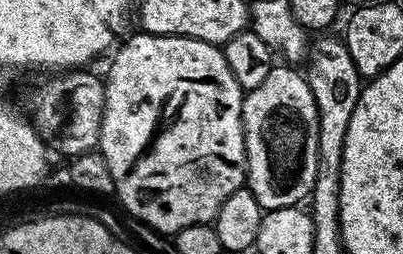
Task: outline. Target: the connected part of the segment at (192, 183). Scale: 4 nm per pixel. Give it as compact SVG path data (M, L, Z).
M136 31L123 46L114 50L115 58L111 61L111 70L105 73L105 111L101 123L98 152L103 154L105 163L109 163L109 171L113 171L115 193L119 201L139 221L144 221L151 229L159 233L174 235L185 227L206 225L214 222L217 211L221 211L221 203L233 195L233 191L244 188L247 180L247 152L245 151L245 135L243 134L243 98L245 90L233 79L233 71L229 71L229 63L225 63L225 55L218 45L207 41L198 41L192 37L162 37Z

